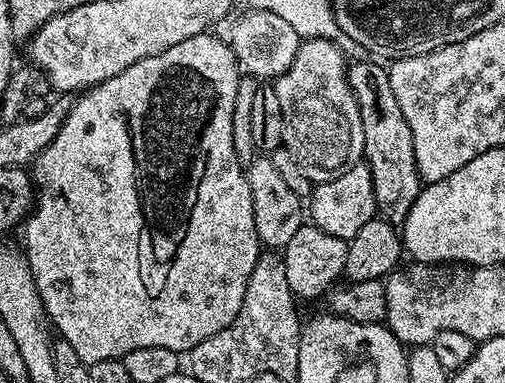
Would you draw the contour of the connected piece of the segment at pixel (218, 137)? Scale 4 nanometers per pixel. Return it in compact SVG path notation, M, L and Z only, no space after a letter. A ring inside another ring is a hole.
M203 33L188 37L188 41L180 41L180 45L172 45L172 49L164 53L142 59L136 65L124 69L124 73L87 90L81 96L83 99L73 104L66 123L52 145L48 145L48 149L44 149L44 153L40 153L32 164L38 188L36 202L24 223L24 259L29 266L30 276L34 278L45 318L52 327L54 322L53 330L59 331L57 334L66 339L68 345L72 345L76 357L87 365L96 361L121 359L123 355L132 353L132 349L145 347L163 347L188 353L196 345L200 345L200 341L227 327L244 301L252 269L260 258L260 244L252 217L252 193L243 164L238 162L232 145L232 105L236 105L240 66L230 43L221 43L212 36L213 34ZM162 191L182 195L182 199L162 199Z

